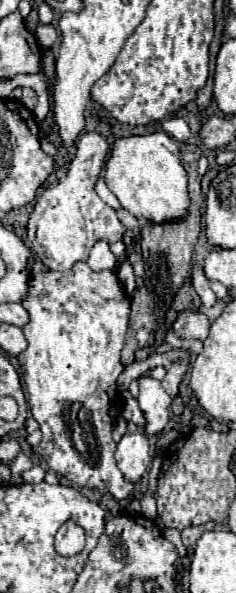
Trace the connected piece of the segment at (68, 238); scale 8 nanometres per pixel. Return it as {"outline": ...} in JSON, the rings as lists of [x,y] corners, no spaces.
{"outline":[[[84,133],[78,143],[76,143],[76,155],[70,161],[70,169],[68,175],[52,189],[46,189],[42,193],[42,197],[36,201],[36,207],[30,215],[28,221],[28,233],[26,233],[26,243],[28,247],[34,251],[34,255],[48,265],[54,271],[70,271],[74,263],[78,261],[86,261],[90,249],[94,247],[96,241],[108,241],[108,243],[116,243],[122,239],[124,235],[124,225],[118,221],[116,211],[112,207],[108,207],[104,201],[100,201],[100,197],[94,191],[94,183],[100,175],[100,171],[104,169],[104,161],[108,155],[108,143],[104,141],[102,135],[98,133]]]}

